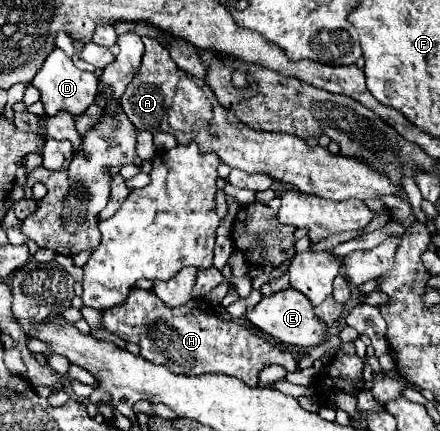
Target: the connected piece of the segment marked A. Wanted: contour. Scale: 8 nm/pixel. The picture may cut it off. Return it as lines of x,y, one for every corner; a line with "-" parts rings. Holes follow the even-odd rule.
143,36
145,54
139,72
129,82
125,94
121,96
119,104
129,120
135,124
137,130
149,132
169,132
169,134
189,134
189,142
197,142
201,152
215,152
225,164
231,168
255,174
265,172
275,180
287,182
295,186
299,192
315,194
321,198
331,200
365,200
375,198
377,194
395,194
395,188
385,176
377,174
369,166
345,158
341,154
333,156
327,148
315,146
309,148
301,138
289,134
275,134
275,132
257,132
243,124
232,111
219,106
210,88
203,82
191,78
191,86
185,90
185,98
175,98
179,92
179,82
183,80
185,72
177,68
171,60
169,52
153,38
-
215,130
216,135
212,135

